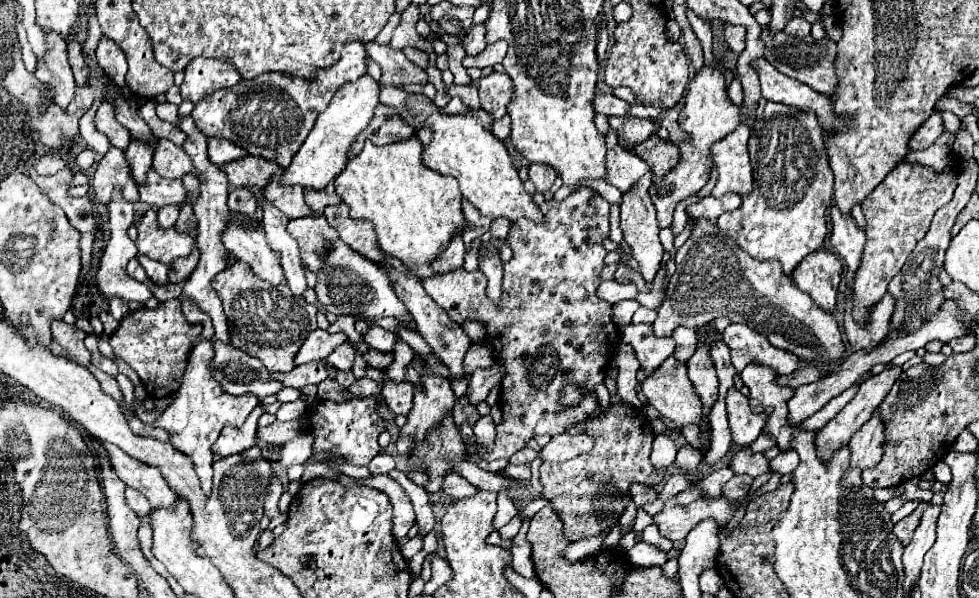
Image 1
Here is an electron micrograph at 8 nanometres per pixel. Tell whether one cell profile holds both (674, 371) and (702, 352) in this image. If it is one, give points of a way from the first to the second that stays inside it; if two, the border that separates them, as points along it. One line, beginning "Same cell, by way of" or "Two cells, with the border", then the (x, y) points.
Two cells, with the border (686, 363), (688, 365), (688, 378), (690, 378), (692, 384), (694, 385), (697, 397), (701, 399), (701, 405), (703, 408), (703, 415), (705, 419)

